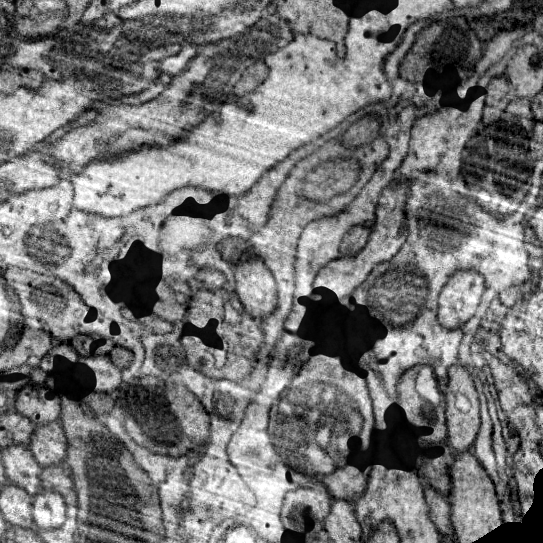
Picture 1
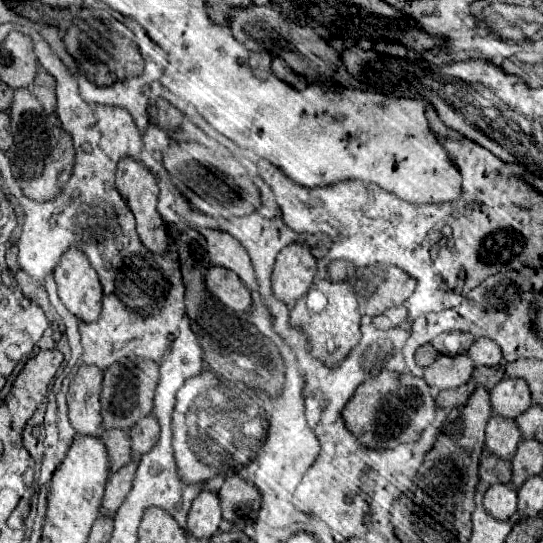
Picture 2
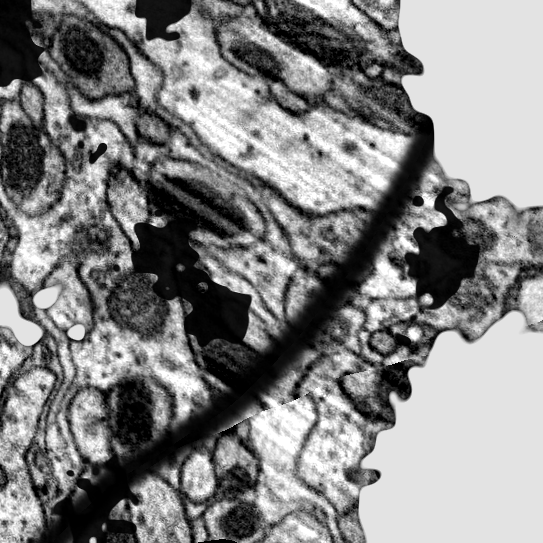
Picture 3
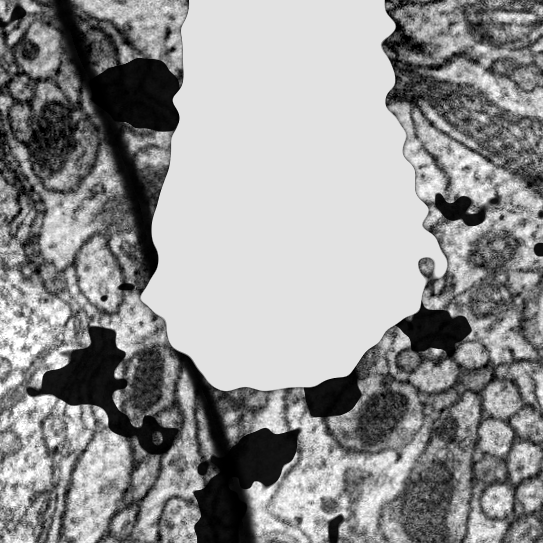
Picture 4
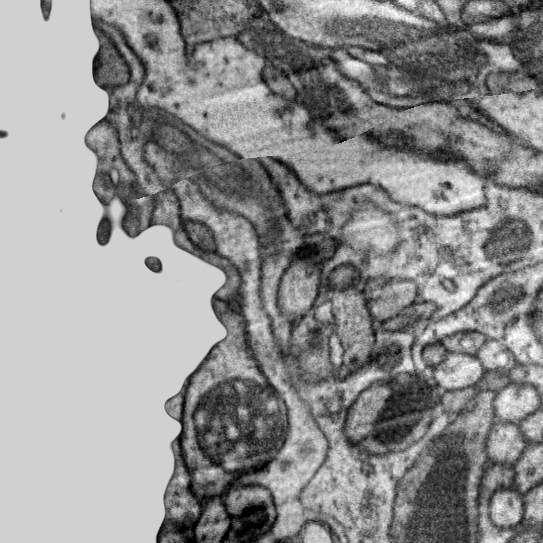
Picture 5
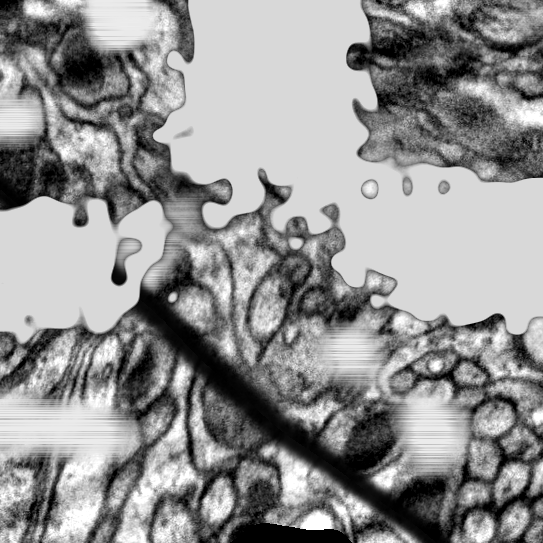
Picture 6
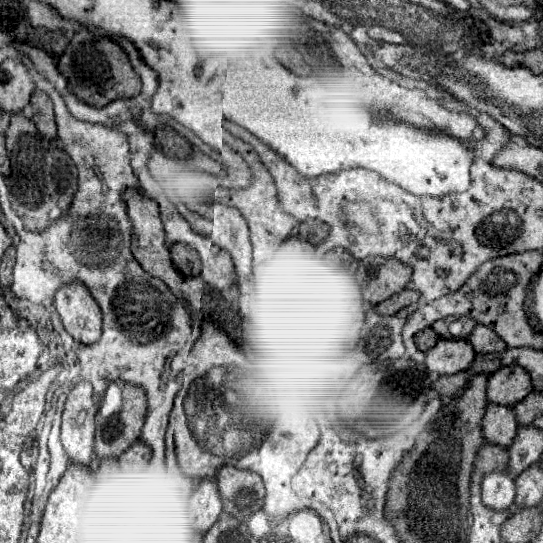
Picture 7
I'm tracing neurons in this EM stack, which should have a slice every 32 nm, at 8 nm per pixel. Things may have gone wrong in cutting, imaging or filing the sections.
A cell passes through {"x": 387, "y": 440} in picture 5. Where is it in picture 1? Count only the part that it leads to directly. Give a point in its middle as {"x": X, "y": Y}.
{"x": 162, "y": 417}

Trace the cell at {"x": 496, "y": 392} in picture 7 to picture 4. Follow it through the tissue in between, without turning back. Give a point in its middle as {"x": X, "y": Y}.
{"x": 501, "y": 398}

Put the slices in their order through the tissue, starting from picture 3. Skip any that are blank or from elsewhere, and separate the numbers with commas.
3, 4, 2, 6, 7, 1, 5

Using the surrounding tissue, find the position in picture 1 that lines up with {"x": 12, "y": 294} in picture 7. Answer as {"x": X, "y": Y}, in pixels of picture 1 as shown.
{"x": 527, "y": 277}

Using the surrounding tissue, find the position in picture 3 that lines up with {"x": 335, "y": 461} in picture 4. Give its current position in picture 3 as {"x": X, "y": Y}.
{"x": 353, "y": 427}

